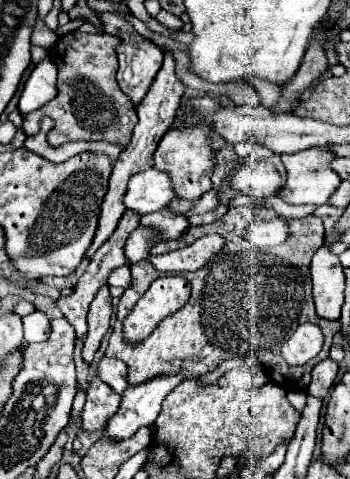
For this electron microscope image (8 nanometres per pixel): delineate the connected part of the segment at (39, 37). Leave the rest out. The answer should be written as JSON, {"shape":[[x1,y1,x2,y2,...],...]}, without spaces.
{"shape":[[37,17,35,19,35,25,33,25,33,35,31,35,31,45,39,45,39,47,45,47,49,49,51,45,55,45,57,41,57,35,53,31,49,31,43,21]]}

